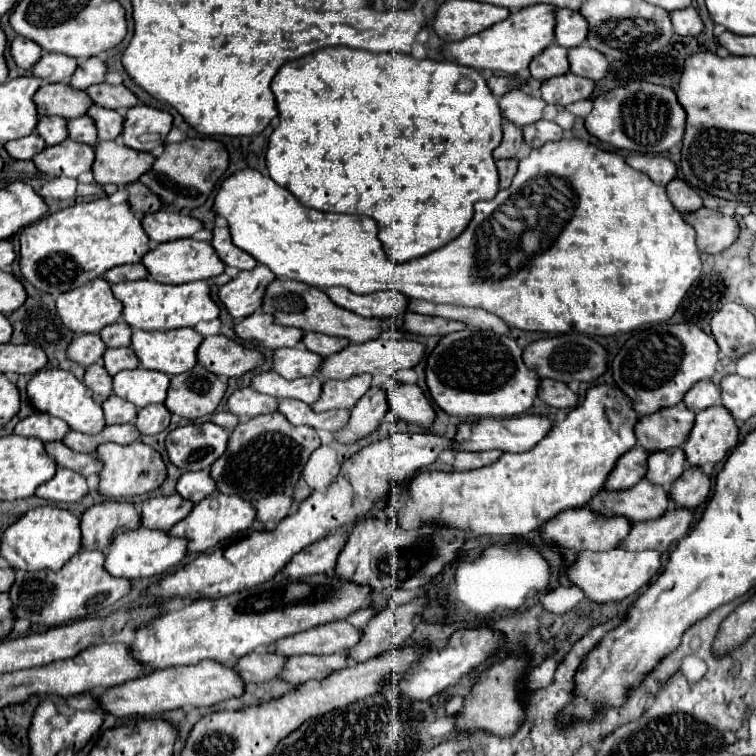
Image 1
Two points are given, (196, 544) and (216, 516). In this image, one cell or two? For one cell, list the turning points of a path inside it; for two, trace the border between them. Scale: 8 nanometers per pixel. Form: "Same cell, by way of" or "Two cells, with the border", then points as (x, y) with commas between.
Same cell, by way of (207, 529)

